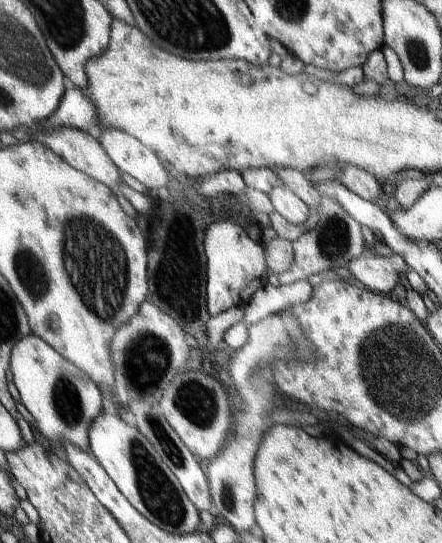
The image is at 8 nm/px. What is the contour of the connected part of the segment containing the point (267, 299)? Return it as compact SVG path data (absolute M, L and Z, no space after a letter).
M296 281L279 287L274 287L266 282L261 289L257 289L251 295L249 303L243 306L244 318L242 322L246 326L253 325L271 313L281 311L283 307L309 301L311 295L313 295L313 287L308 281Z

